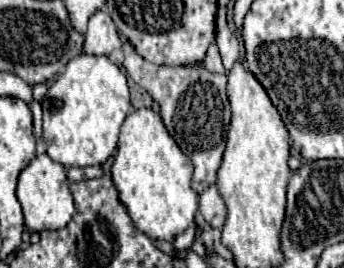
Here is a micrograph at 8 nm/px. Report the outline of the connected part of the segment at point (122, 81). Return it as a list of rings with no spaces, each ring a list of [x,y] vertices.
[[[82,53],[68,63],[64,73],[48,89],[42,101],[42,111],[42,139],[54,161],[62,163],[66,169],[102,165],[116,151],[120,125],[130,111],[126,75],[106,55]]]

